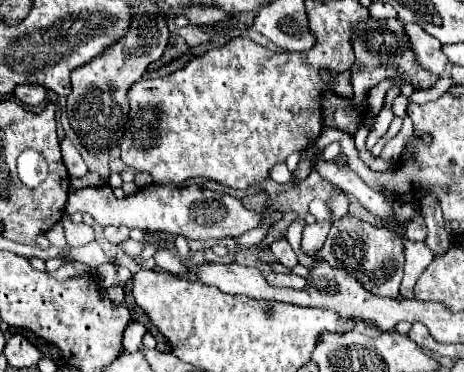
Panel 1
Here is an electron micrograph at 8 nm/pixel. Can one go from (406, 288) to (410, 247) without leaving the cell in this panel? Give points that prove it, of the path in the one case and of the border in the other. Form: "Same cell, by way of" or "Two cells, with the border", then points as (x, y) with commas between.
Same cell, by way of (415, 268)

